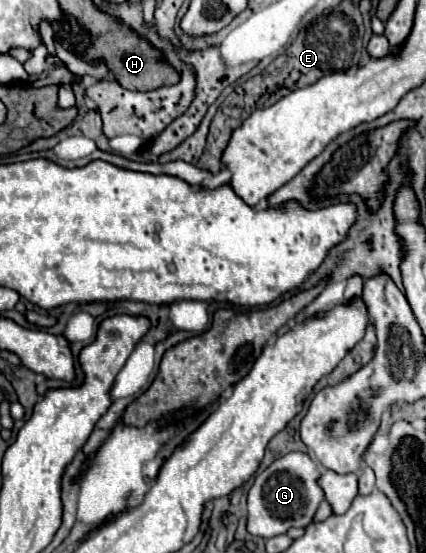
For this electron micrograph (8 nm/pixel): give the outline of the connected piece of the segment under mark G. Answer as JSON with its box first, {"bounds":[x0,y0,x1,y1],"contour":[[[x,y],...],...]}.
{"bounds":[248,453,324,537],"contour":[[[288,453],[278,457],[268,469],[256,475],[254,485],[248,491],[248,533],[256,537],[276,537],[286,533],[290,527],[306,527],[324,499],[316,479],[320,477],[316,465],[308,453]]]}

